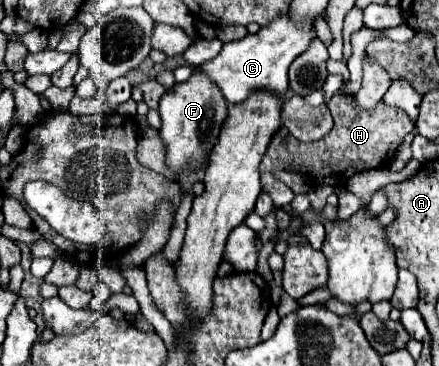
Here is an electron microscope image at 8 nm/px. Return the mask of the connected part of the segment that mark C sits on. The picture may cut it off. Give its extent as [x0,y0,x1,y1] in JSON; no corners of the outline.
[198,16,314,104]

